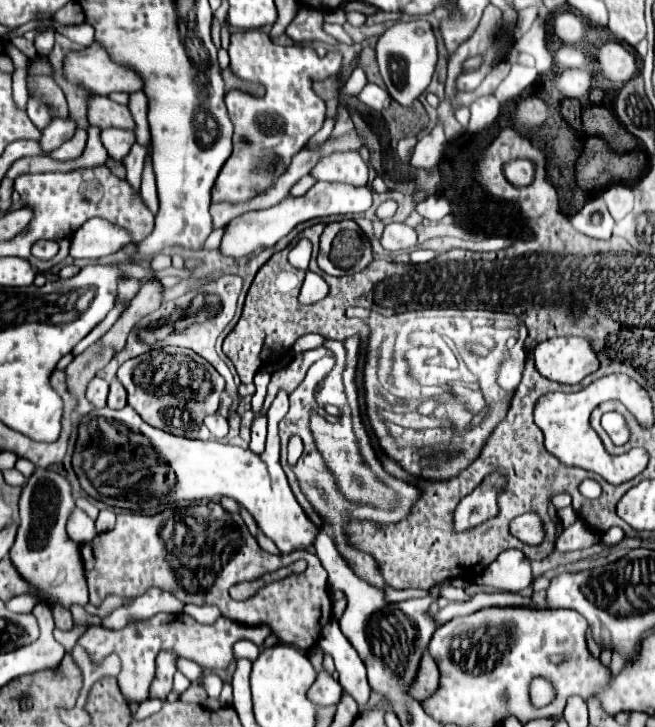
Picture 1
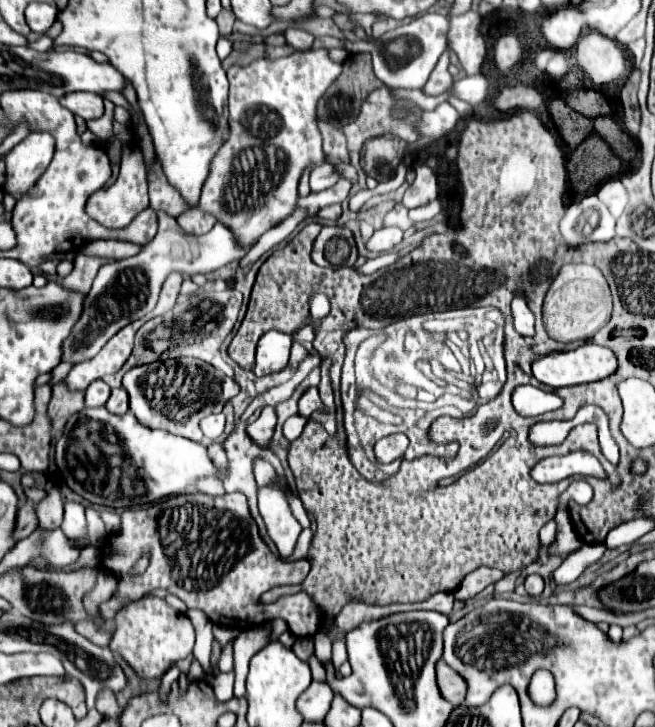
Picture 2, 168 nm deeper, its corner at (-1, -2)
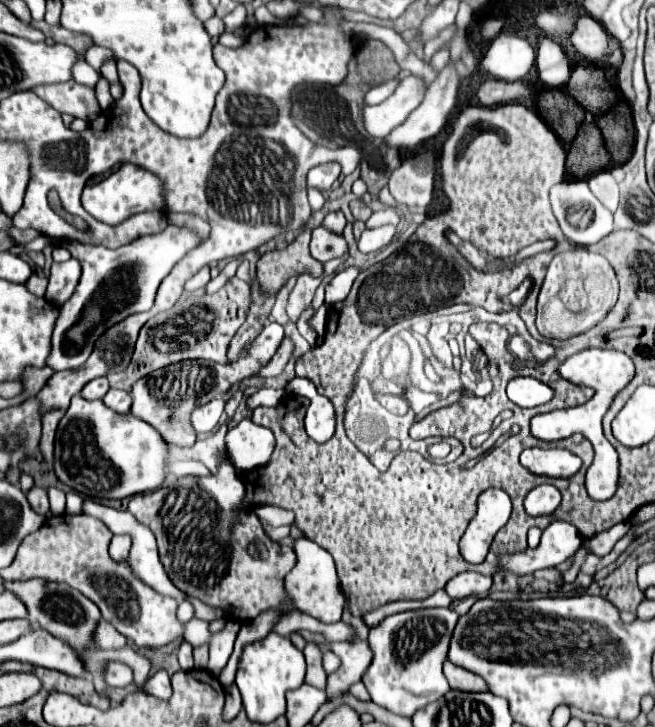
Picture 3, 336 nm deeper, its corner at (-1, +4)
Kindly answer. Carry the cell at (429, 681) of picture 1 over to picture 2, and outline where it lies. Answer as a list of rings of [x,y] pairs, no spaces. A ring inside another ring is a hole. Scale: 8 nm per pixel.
[[[444,660],[436,664],[436,676],[438,676],[438,690],[442,698],[446,698],[450,704],[458,706],[462,698],[466,696],[466,682],[450,668]]]

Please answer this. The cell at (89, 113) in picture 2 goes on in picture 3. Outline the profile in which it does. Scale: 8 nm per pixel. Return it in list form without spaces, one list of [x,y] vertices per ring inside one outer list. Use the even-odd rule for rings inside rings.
[[[68,80],[62,84],[36,86],[34,94],[40,96],[46,104],[50,104],[60,114],[70,114],[86,122],[94,120],[94,116],[98,116],[100,112],[94,88],[88,88],[74,80]]]

